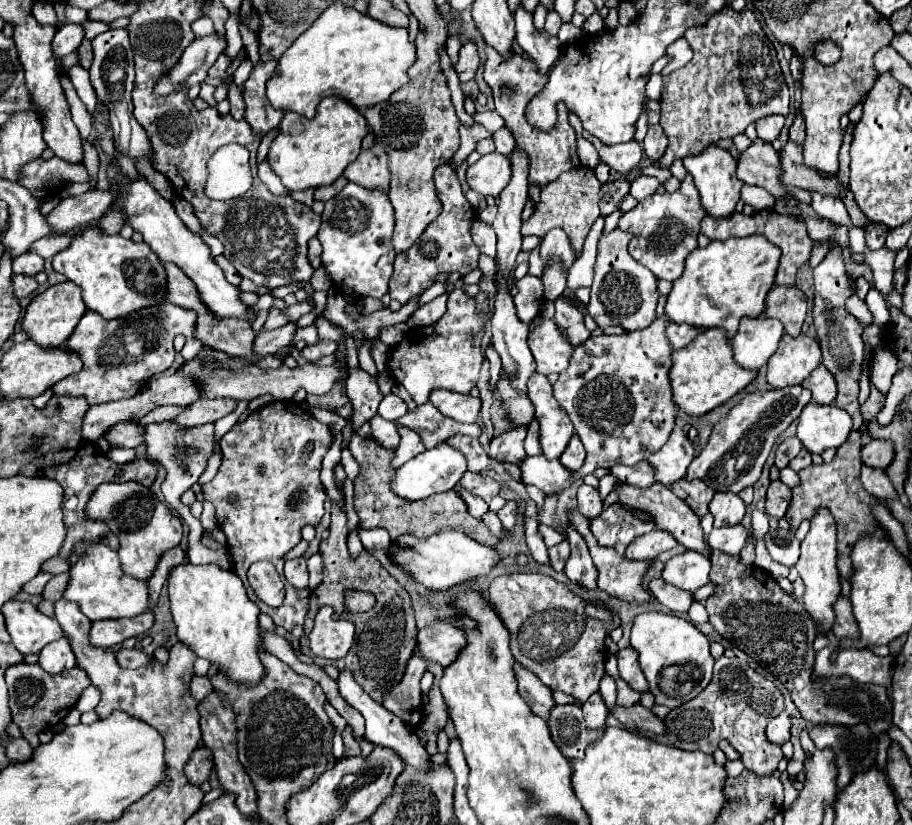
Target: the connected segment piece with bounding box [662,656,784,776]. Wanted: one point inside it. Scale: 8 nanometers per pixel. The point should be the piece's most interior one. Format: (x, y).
(719, 711)

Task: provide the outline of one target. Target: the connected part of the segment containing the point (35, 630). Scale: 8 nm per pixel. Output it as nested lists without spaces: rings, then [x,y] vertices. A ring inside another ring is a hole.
[[[10,600],[4,604],[2,614],[6,618],[12,644],[20,654],[38,654],[46,644],[64,636],[60,624],[54,618],[42,614],[30,602]]]

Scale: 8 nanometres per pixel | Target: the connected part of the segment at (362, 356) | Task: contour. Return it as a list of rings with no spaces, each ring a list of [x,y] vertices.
[[[378,338],[367,339],[362,348],[360,348],[358,351],[358,360],[360,367],[372,376],[376,376],[376,374],[378,374],[378,370],[371,355],[372,344],[377,339]]]

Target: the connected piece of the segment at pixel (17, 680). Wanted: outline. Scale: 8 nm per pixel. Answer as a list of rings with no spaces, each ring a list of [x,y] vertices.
[[[16,664],[6,670],[6,684],[8,684],[8,698],[10,698],[10,712],[12,712],[12,722],[22,730],[24,738],[30,742],[32,748],[40,746],[38,734],[42,730],[48,730],[62,722],[66,714],[74,708],[78,696],[82,694],[84,688],[90,686],[88,674],[82,672],[82,668],[74,666],[68,672],[60,672],[56,676],[46,674],[38,664]]]

